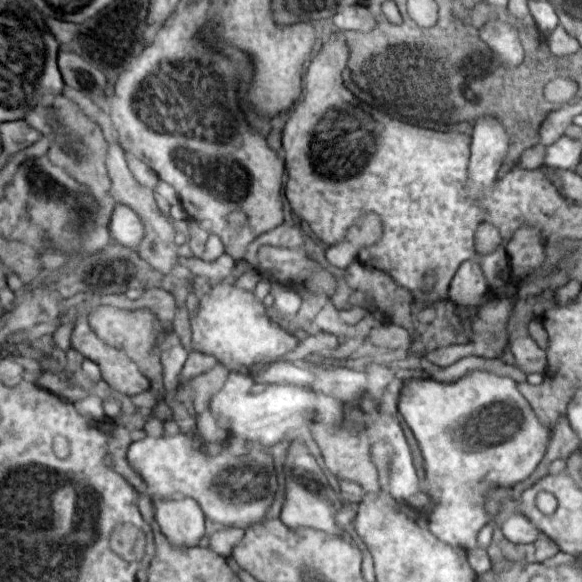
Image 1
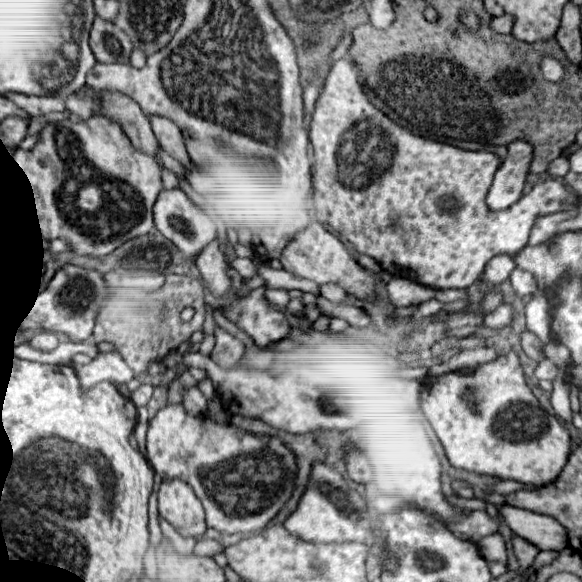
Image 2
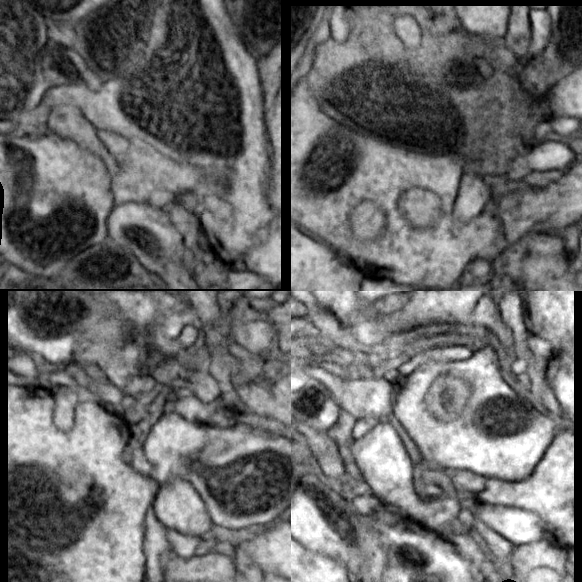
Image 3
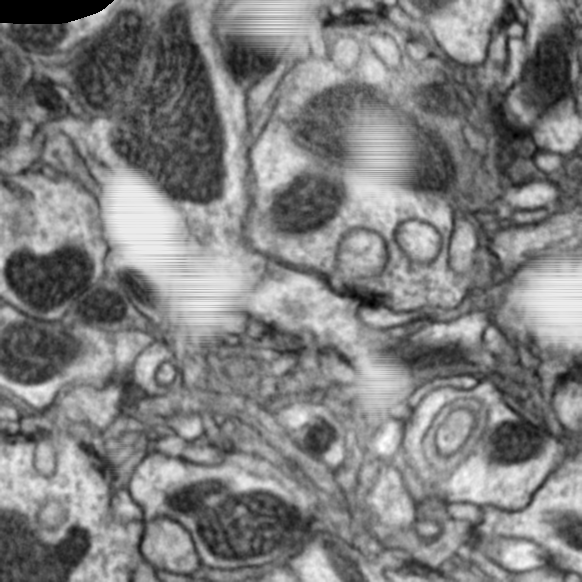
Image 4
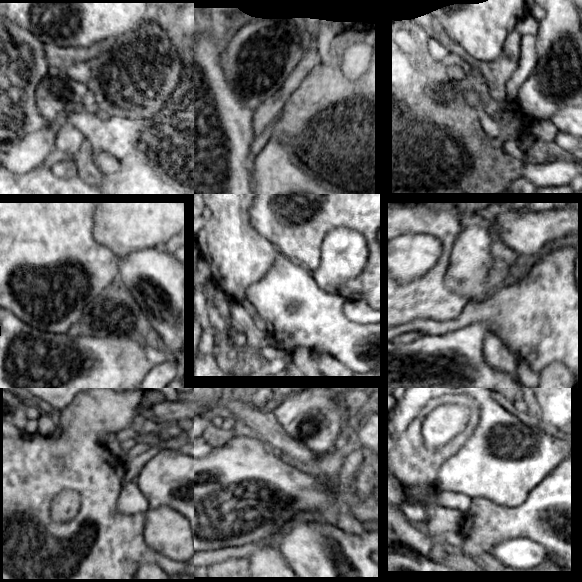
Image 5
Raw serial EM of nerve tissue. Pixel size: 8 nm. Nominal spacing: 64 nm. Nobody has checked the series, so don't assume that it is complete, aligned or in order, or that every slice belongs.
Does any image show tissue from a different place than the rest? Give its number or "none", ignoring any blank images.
none

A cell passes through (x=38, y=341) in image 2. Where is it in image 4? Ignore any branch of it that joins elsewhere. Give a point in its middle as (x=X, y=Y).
(x=8, y=412)

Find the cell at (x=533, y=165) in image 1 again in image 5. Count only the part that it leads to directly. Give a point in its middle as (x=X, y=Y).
(x=521, y=188)

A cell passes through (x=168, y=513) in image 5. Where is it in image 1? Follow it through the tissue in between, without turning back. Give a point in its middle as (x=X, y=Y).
(x=184, y=522)

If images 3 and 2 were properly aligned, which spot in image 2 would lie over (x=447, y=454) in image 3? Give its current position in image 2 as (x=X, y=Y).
(x=473, y=456)

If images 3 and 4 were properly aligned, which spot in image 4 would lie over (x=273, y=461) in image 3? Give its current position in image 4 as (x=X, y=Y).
(x=264, y=503)

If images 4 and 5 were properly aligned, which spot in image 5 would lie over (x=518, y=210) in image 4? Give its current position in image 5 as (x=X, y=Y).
(x=545, y=186)

